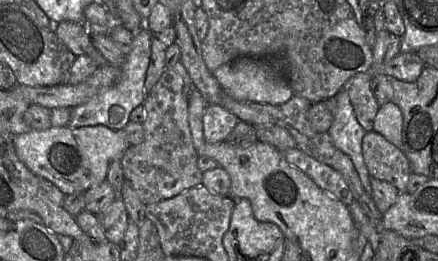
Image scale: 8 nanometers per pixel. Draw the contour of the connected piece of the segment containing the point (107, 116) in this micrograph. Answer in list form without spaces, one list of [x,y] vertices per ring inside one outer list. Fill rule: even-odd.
[[[144,26],[133,39],[130,50],[127,54],[126,62],[120,68],[121,75],[119,81],[108,87],[86,103],[74,107],[71,110],[68,126],[78,128],[84,126],[104,125],[113,130],[121,130],[130,121],[131,111],[144,102],[144,83],[147,68],[150,61],[151,42],[154,34]]]

